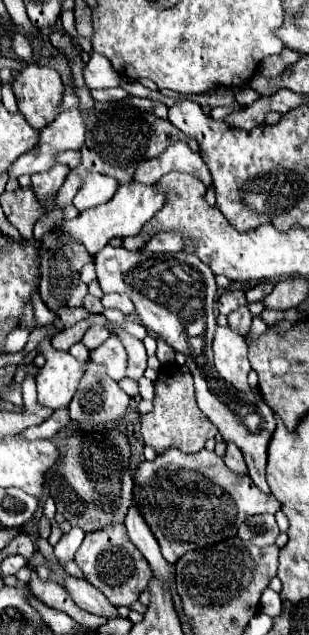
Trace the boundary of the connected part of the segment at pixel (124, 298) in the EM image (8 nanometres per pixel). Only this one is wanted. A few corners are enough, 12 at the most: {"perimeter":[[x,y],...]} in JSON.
{"perimeter":[[112,295],[102,297],[104,307],[114,307],[124,315],[134,313],[128,295]]}

